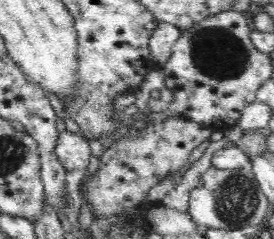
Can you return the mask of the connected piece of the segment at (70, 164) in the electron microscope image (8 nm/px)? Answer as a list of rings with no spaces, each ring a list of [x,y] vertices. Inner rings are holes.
[[[66,131],[59,134],[55,153],[67,172],[86,171],[92,157],[87,138]]]

